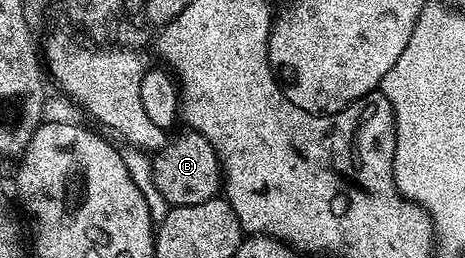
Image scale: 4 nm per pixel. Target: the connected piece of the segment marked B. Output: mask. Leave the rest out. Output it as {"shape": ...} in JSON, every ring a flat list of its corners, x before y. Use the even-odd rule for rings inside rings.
{"shape":[[186,127,183,130,171,141,169,138,151,160,151,177,155,180,156,190,160,191,170,207,191,205,217,197,222,185,222,165,218,162,212,143,208,143,208,139,194,129]]}

